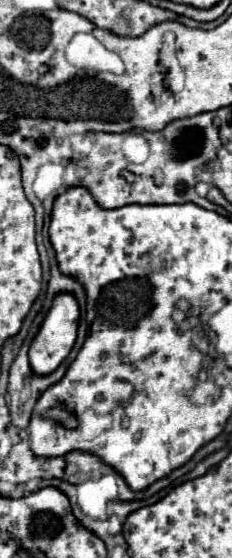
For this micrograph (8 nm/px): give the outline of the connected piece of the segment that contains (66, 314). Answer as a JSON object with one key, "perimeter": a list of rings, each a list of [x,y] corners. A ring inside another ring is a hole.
{"perimeter":[[[57,295],[31,343],[29,365],[35,375],[53,373],[69,355],[77,339],[79,307],[73,295]]]}

